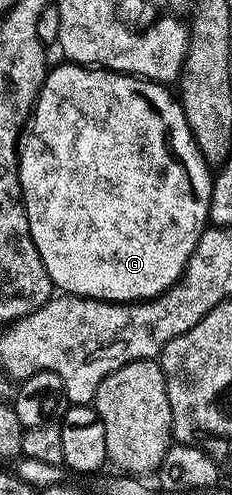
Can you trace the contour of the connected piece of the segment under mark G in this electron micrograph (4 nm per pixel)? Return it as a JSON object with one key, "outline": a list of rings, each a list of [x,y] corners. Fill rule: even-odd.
{"outline":[[[64,61],[61,64],[61,67],[53,66],[44,79],[18,144],[20,195],[24,198],[30,237],[34,237],[38,257],[42,257],[42,265],[46,265],[46,273],[57,292],[83,299],[104,299],[107,303],[135,303],[153,299],[180,280],[202,233],[209,226],[210,193],[214,178],[210,164],[202,157],[190,133],[190,125],[179,98],[173,92],[171,95],[165,84],[153,83],[151,79],[142,79],[138,75],[122,75],[119,71],[85,67],[79,63]]]}

